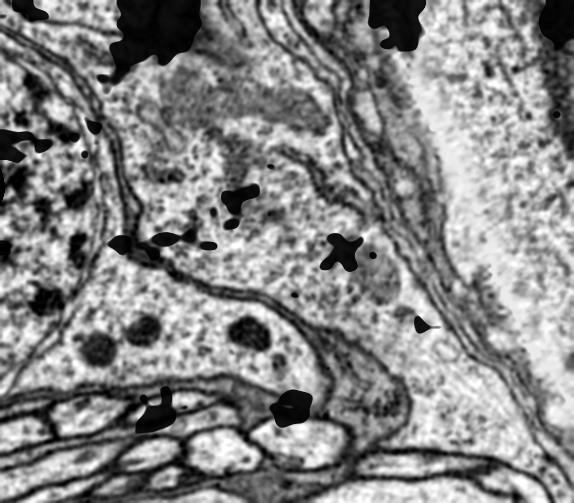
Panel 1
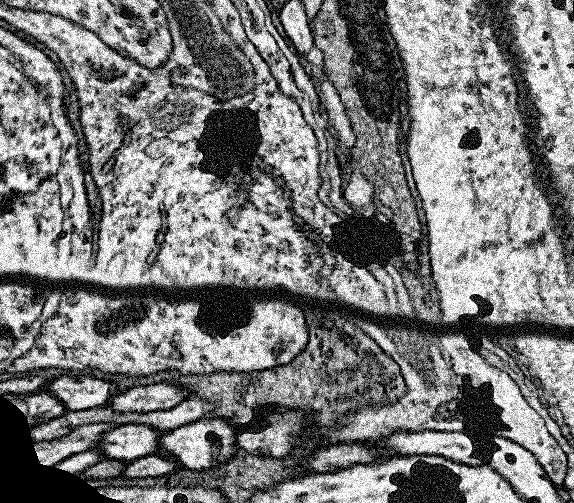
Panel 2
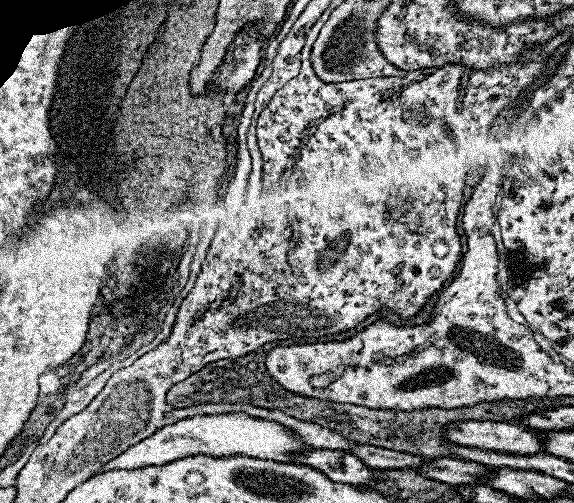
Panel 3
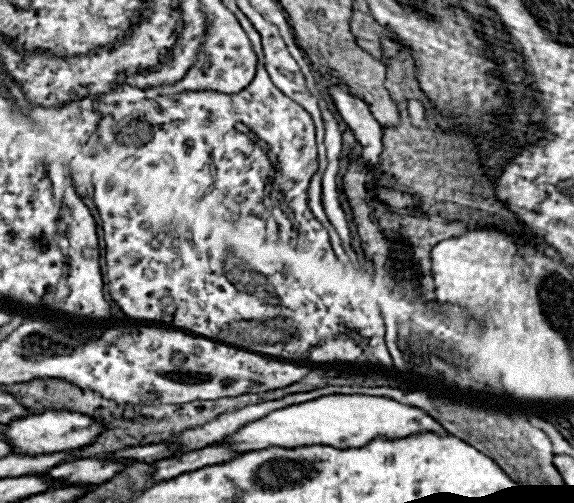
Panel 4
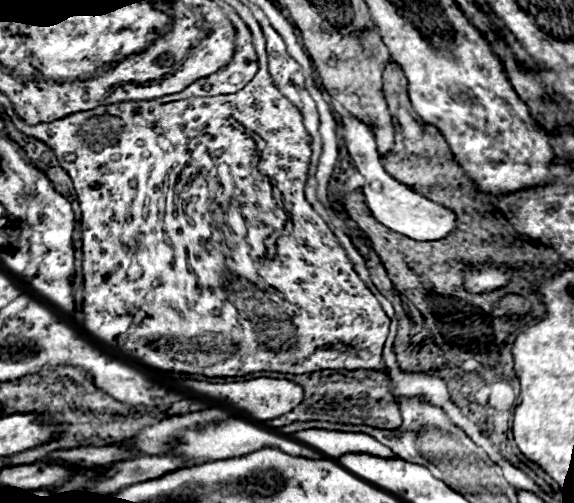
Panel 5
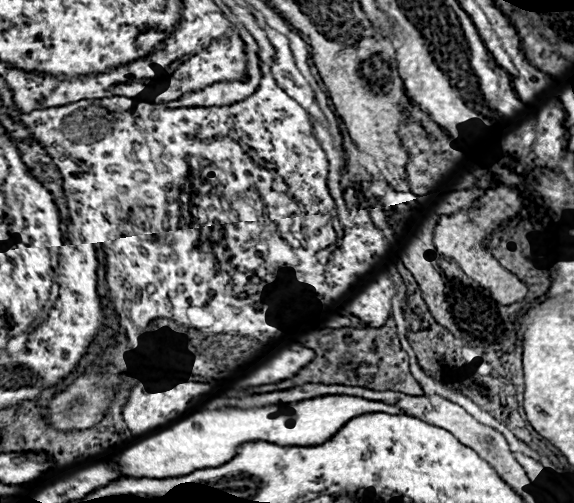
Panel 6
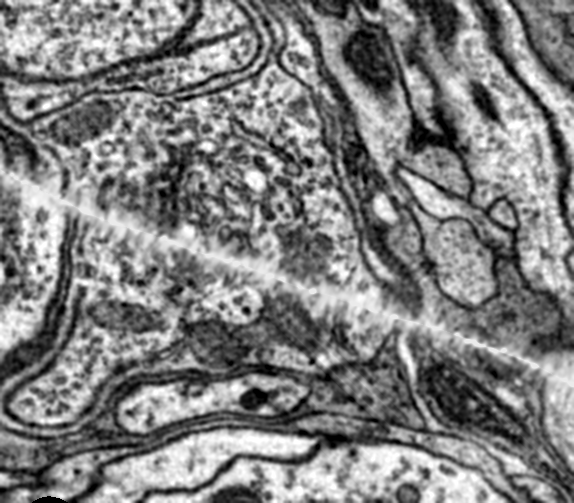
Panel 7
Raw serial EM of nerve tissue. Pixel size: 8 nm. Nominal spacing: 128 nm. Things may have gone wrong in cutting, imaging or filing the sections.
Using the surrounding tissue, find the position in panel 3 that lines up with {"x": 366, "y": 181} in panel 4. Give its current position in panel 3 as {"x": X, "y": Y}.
{"x": 205, "y": 165}

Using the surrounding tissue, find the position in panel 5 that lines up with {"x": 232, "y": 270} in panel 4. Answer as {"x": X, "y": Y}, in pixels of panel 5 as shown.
{"x": 211, "y": 264}

